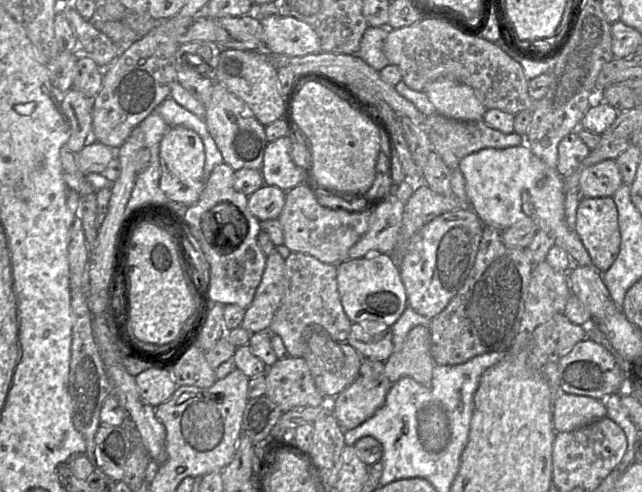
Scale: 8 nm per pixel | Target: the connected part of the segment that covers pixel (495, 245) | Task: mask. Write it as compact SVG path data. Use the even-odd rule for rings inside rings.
M488 225L483 226L475 263L467 279L444 310L431 319L429 327L431 355L435 364L449 366L463 364L484 353L507 351L515 341L534 263L528 247L526 249L506 247L501 240L501 231Z

